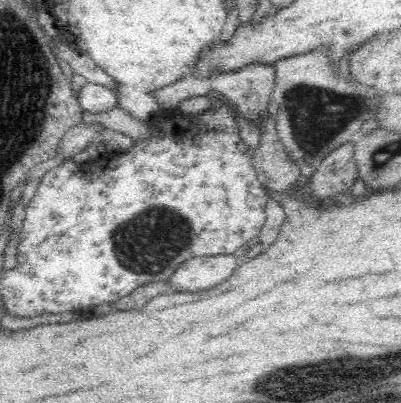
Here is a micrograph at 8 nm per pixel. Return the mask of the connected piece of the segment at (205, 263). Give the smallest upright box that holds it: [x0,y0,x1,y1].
[167,254,241,293]

